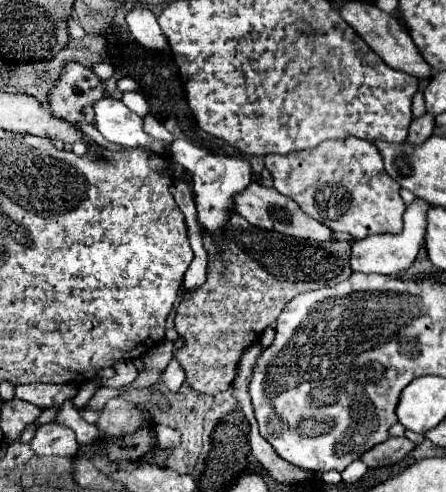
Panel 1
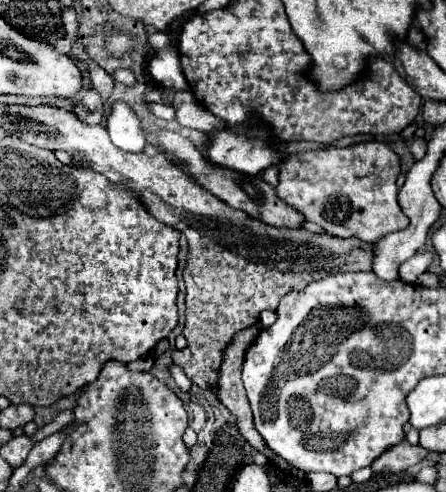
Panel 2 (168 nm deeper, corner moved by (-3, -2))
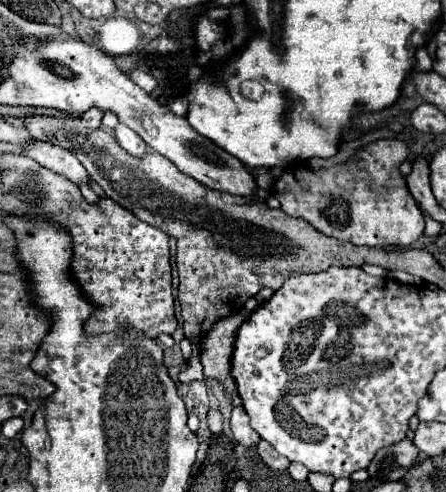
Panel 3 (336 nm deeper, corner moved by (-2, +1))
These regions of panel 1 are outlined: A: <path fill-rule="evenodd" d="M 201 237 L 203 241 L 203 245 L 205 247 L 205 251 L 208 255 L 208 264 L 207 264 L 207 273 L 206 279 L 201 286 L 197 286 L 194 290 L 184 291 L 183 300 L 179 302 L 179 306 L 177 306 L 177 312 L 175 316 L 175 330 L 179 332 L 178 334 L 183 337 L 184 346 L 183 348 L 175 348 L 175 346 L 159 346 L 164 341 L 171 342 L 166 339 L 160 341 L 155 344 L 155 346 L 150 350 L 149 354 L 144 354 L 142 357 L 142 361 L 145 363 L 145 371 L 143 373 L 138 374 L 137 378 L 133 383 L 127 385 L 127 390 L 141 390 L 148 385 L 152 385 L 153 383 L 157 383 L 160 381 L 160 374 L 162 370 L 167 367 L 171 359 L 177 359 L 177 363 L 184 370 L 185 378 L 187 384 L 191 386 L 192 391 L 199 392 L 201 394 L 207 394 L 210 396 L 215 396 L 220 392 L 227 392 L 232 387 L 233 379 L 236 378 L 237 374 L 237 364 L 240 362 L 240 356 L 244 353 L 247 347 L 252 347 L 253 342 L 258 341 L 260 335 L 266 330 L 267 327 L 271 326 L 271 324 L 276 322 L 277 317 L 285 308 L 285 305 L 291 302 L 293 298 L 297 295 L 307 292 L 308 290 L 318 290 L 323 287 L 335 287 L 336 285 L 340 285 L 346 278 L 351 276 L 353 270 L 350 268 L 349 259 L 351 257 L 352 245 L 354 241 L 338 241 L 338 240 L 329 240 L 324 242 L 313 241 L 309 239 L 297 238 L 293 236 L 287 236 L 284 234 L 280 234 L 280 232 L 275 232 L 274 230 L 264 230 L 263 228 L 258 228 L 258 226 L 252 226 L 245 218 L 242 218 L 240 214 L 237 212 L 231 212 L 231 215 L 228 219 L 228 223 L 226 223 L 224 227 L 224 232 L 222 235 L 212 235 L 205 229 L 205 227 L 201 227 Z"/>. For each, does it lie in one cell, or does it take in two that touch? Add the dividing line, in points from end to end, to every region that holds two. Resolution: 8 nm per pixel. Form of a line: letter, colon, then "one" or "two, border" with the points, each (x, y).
A: one

